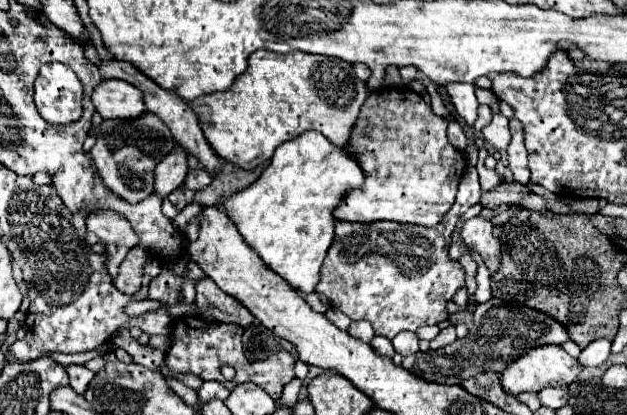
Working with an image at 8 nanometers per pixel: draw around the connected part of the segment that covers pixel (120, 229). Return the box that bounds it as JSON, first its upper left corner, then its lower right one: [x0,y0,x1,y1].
[86,209,138,277]

